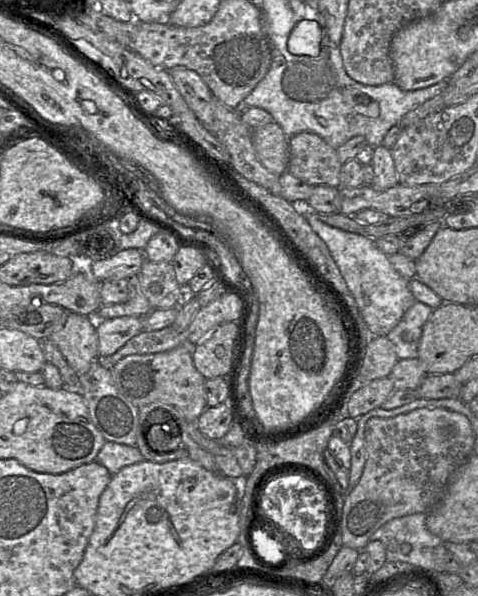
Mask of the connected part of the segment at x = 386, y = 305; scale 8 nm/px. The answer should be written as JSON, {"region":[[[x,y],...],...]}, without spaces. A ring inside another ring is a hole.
{"region":[[[305,207],[304,213],[312,229],[328,246],[355,298],[369,335],[387,336],[416,301],[409,289],[410,279],[403,277],[394,269],[389,256],[376,246],[374,239],[329,226],[316,217],[316,211]]]}

